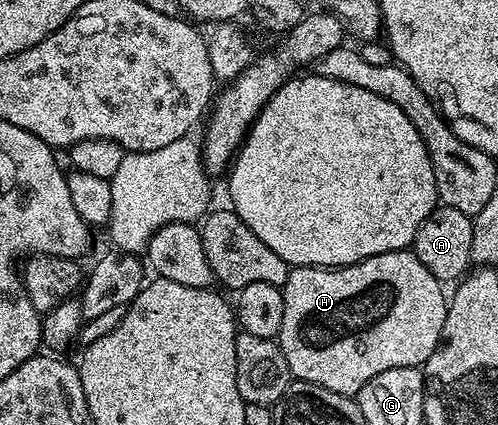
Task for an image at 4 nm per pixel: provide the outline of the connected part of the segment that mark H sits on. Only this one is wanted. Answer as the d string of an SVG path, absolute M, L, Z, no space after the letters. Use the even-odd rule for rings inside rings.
M396 249L379 255L371 255L359 263L351 263L350 265L338 265L336 267L298 265L290 268L287 275L287 283L281 286L283 327L279 338L279 344L283 355L287 359L287 367L290 374L296 380L306 381L319 387L327 387L327 391L355 395L368 381L375 379L375 375L380 375L382 371L391 371L391 367L411 367L416 369L424 366L425 361L436 351L437 345L441 341L443 323L447 319L447 311L449 310L447 293L444 293L441 289L444 289L442 282L437 281L435 275L431 275L431 271L427 271L427 267L423 267L423 263L419 263L417 256L409 249Z

